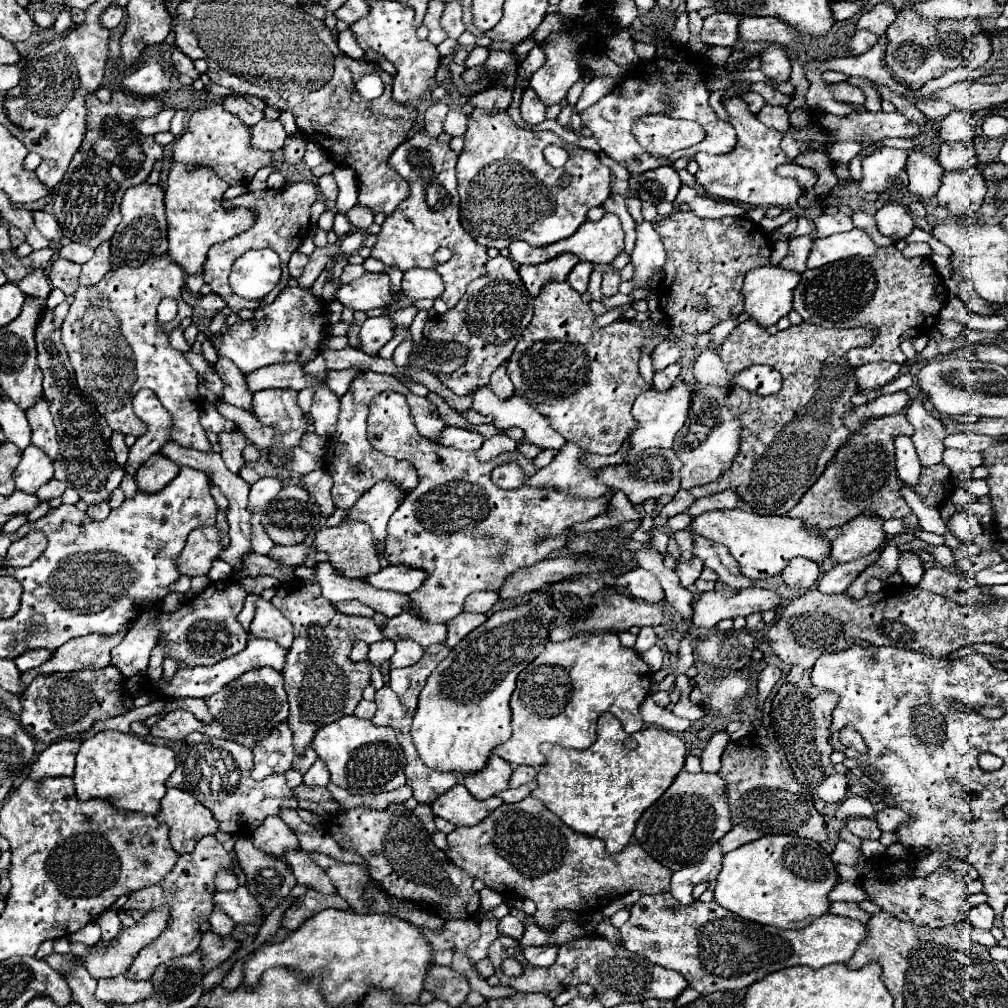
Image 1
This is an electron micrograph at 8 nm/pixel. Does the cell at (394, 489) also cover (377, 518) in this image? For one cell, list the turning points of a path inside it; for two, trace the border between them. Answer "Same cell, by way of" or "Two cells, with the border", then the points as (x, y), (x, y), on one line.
Same cell, by way of (386, 505)

